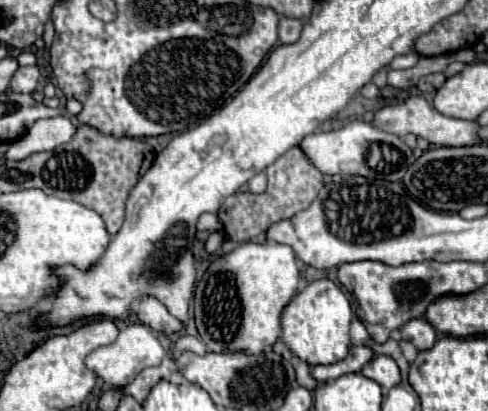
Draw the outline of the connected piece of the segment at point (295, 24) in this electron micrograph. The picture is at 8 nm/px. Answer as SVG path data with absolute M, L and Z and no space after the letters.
M280 17L280 23L278 23L278 39L280 39L280 43L298 41L300 33L302 33L302 21L300 19Z

